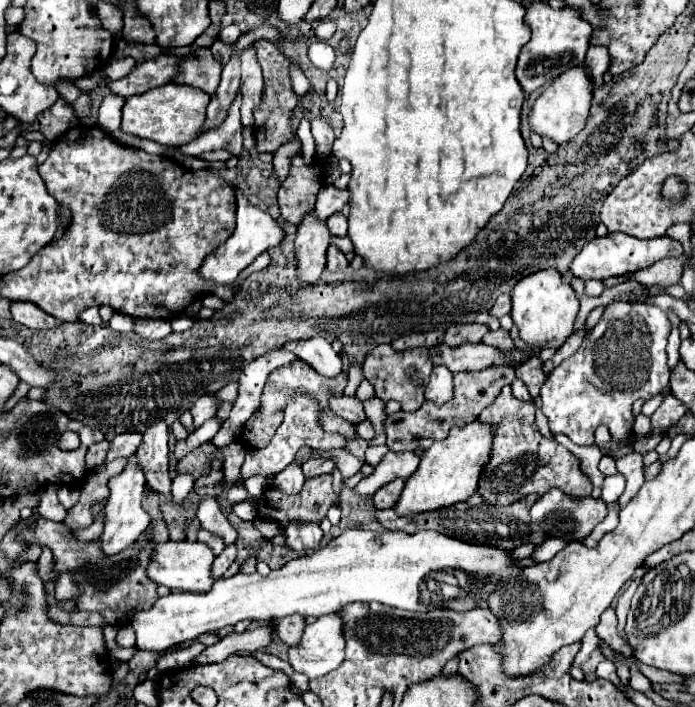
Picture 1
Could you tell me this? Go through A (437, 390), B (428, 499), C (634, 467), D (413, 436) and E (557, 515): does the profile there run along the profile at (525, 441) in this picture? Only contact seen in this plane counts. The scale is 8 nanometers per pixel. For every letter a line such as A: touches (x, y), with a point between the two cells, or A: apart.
A: apart
B: touches (489, 452)
C: apart
D: touches (493, 400)
E: touches (565, 493)

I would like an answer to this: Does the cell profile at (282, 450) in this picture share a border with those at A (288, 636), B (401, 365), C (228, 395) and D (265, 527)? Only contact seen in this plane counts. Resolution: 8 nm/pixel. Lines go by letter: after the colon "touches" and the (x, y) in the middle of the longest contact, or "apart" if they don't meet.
A: apart
B: apart
C: apart
D: apart

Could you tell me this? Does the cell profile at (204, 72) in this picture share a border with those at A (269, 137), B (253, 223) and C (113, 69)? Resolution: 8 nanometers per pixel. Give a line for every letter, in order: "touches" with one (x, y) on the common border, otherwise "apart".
A: apart
B: apart
C: apart

